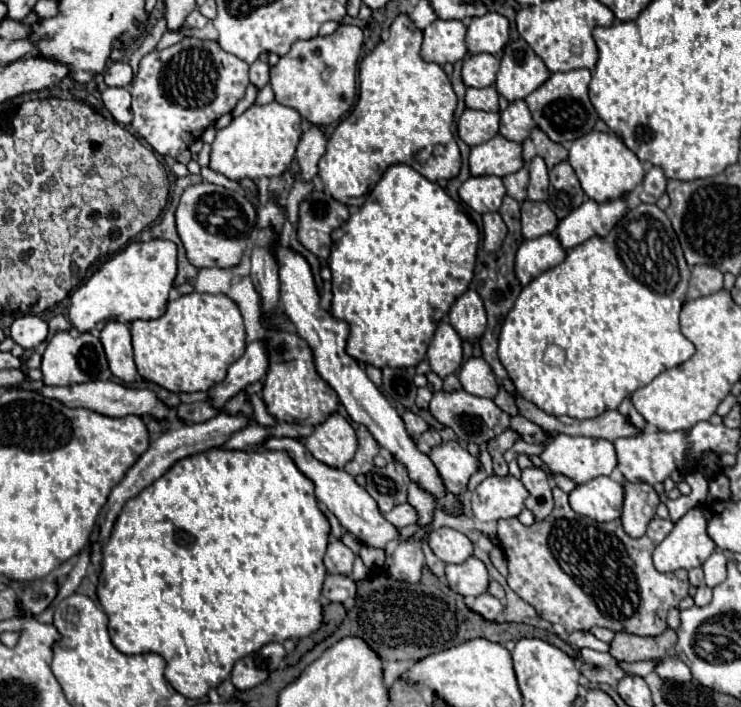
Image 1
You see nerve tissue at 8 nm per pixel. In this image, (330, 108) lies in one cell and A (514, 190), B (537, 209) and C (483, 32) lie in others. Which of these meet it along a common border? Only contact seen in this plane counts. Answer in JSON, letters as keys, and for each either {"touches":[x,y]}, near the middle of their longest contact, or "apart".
{"A":"apart","B":"apart","C":"apart"}

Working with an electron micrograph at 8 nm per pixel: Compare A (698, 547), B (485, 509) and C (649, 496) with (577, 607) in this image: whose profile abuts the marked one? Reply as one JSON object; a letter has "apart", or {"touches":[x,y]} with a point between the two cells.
{"A":{"touches":[654,549]},"B":{"touches":[507,518]},"C":{"touches":[629,534]}}

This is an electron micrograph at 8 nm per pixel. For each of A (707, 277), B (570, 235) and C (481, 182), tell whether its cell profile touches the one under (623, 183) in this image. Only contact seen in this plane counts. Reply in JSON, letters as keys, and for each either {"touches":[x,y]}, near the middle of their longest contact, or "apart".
{"A":"apart","B":{"touches":[606,201]},"C":"apart"}

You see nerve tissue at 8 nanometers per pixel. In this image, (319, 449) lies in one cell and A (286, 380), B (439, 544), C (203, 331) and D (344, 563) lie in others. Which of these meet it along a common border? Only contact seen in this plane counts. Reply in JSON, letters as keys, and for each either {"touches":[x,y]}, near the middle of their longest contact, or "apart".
{"A":{"touches":[325,420]},"B":"apart","C":"apart","D":"apart"}

